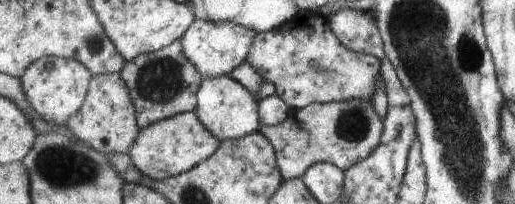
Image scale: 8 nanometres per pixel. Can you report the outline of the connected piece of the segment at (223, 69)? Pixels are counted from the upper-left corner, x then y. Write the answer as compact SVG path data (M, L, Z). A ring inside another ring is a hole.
M196 18L190 30L183 35L181 43L187 59L195 65L204 78L213 78L231 75L241 63L247 62L255 35L258 35L255 31L228 20L210 21Z

